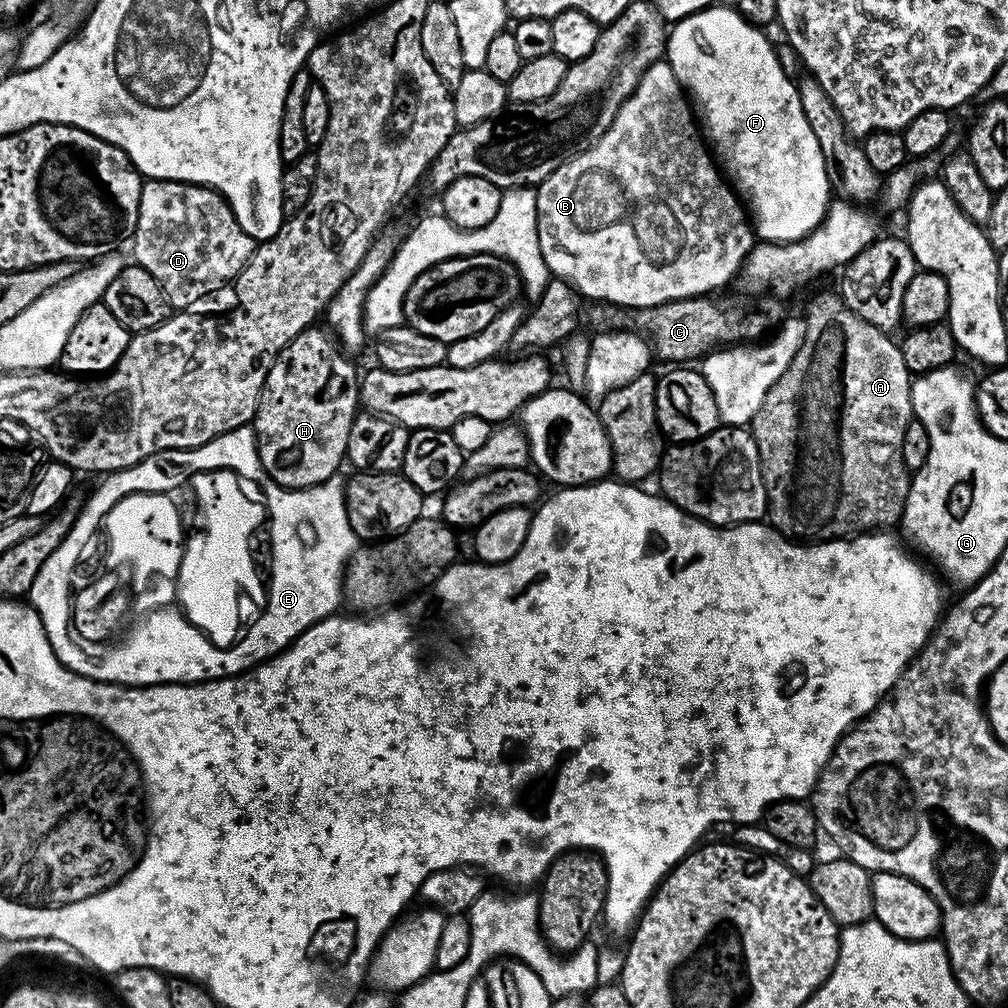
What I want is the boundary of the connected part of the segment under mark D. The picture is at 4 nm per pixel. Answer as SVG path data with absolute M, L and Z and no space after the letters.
M145 186L142 190L142 198L138 202L138 222L136 223L136 233L132 235L130 247L132 247L131 259L142 270L146 270L150 274L150 278L154 278L154 282L158 282L158 286L162 290L162 294L168 300L168 307L172 310L188 310L203 298L207 292L216 292L224 283L235 281L236 275L246 266L246 262L252 256L252 252L256 248L257 241L250 238L250 234L246 234L242 230L242 226L238 226L236 215L232 213L232 207L228 205L228 201L218 192L212 191L210 188L203 186Z

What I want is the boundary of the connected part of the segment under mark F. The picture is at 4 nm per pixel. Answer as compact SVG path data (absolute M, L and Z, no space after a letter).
M703 7L671 25L666 59L681 85L690 93L699 115L700 112L704 115L703 127L710 144L712 139L715 155L722 164L724 159L723 167L732 171L746 200L748 195L755 235L764 242L786 244L802 239L819 226L828 211L830 185L818 138L803 113L799 90L793 77L784 73L779 55L774 50L772 53L771 42L760 32L763 31L756 24L741 18L735 7Z

